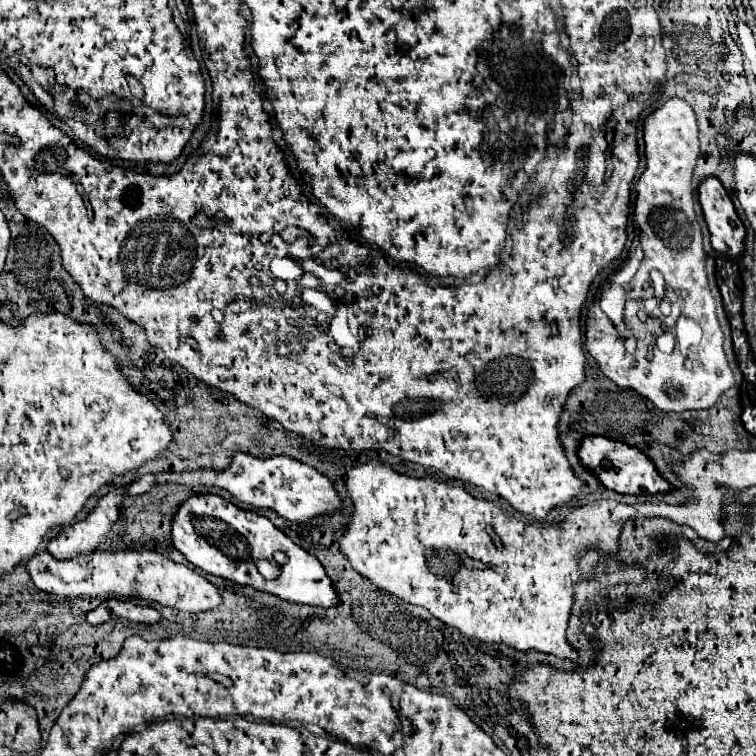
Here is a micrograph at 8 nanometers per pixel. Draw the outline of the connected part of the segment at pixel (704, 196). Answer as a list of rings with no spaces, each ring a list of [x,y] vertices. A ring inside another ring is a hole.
[[[706,178],[700,184],[700,204],[716,254],[740,260],[744,256],[746,228],[718,178]]]

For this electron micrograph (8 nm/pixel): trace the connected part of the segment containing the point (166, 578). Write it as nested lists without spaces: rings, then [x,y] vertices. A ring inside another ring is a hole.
[[[146,550],[94,552],[76,556],[74,560],[56,560],[52,558],[52,554],[40,552],[28,562],[28,572],[36,588],[58,596],[112,596],[120,600],[140,598],[146,602],[158,602],[162,606],[194,614],[214,610],[224,602],[220,590],[204,576],[200,576],[196,570],[184,564],[176,564],[164,554]]]

